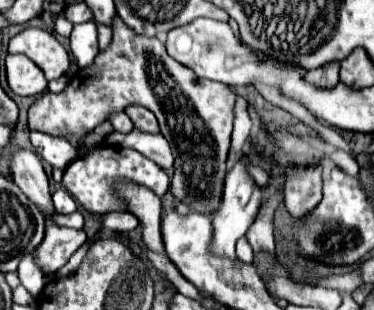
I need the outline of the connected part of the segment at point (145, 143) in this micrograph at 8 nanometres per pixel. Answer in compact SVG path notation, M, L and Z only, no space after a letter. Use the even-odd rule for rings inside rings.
M133 129L127 135L123 135L123 133L111 133L111 135L107 135L107 143L119 145L119 147L133 147L139 153L147 155L149 159L157 161L161 169L165 169L165 171L173 169L175 157L171 153L171 147L169 147L167 139L161 133L151 135L151 133L141 133L137 129Z

